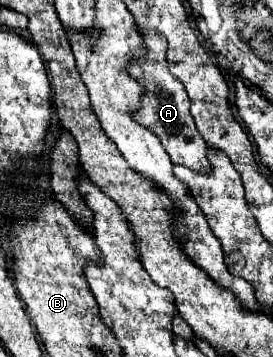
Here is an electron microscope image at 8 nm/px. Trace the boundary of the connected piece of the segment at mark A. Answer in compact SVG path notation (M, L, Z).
M137 28L137 32L141 34L141 38L145 38L147 50L145 50L145 58L141 58L141 62L133 62L133 66L127 70L127 74L133 80L137 80L143 88L139 108L133 112L133 116L137 118L137 122L141 126L145 126L153 134L157 134L157 138L161 140L169 158L175 164L187 166L189 170L197 170L197 172L207 170L209 168L207 146L205 146L205 140L201 138L201 134L197 132L195 122L189 114L189 98L185 94L185 88L181 86L181 82L177 82L177 78L173 78L173 74L169 74L169 68L167 68L165 36L157 34L155 30L139 30Z

